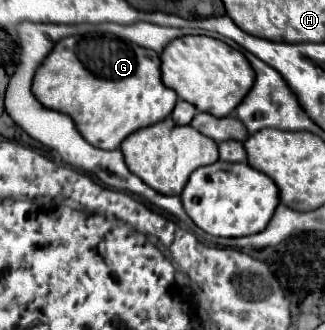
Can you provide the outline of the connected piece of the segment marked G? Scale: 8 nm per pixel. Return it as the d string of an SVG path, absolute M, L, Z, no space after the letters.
M85 34L59 40L35 72L35 98L73 118L83 138L101 150L117 150L139 128L167 118L177 94L161 82L161 58L157 52L111 34Z

